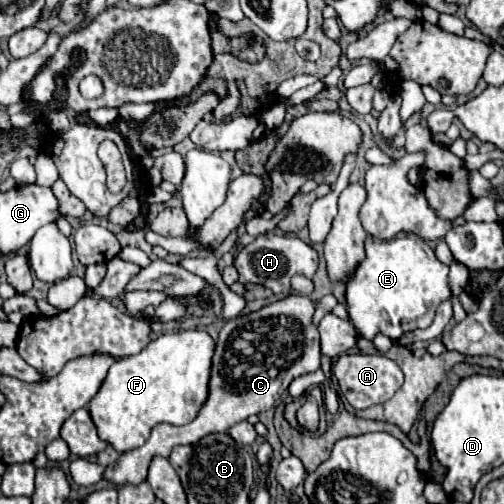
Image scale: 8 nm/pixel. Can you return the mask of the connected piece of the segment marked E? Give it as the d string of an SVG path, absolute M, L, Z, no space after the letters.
M398 234L390 240L368 236L366 258L358 266L354 282L346 284L350 320L356 332L368 340L378 332L398 340L406 330L428 328L440 302L448 298L448 266L436 260L430 244L416 234Z

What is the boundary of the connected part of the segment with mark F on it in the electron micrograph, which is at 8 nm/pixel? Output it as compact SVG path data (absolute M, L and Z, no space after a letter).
M188 330L188 332L174 332L174 334L162 334L156 340L152 340L140 354L120 358L116 360L106 380L102 382L98 394L90 400L88 410L92 416L92 422L98 430L98 436L110 444L116 452L124 454L128 450L140 448L148 436L150 430L156 424L174 424L182 426L196 418L198 410L202 408L206 396L208 396L208 378L210 378L210 364L212 364L212 352L214 352L214 340L200 330Z

